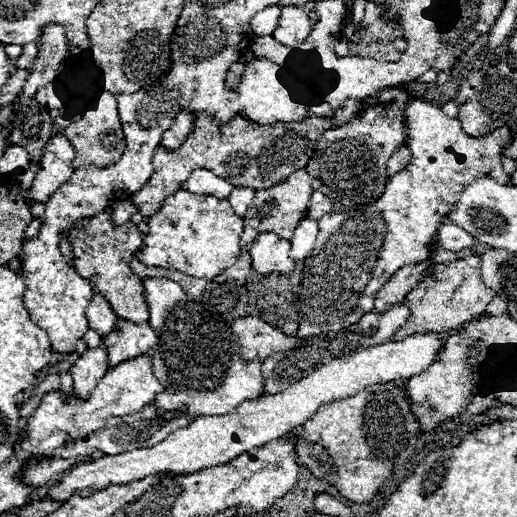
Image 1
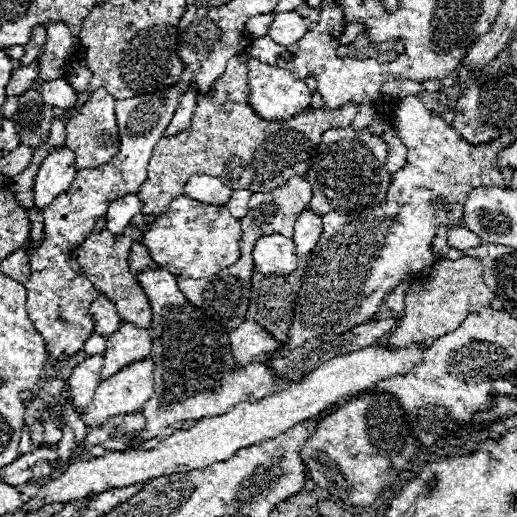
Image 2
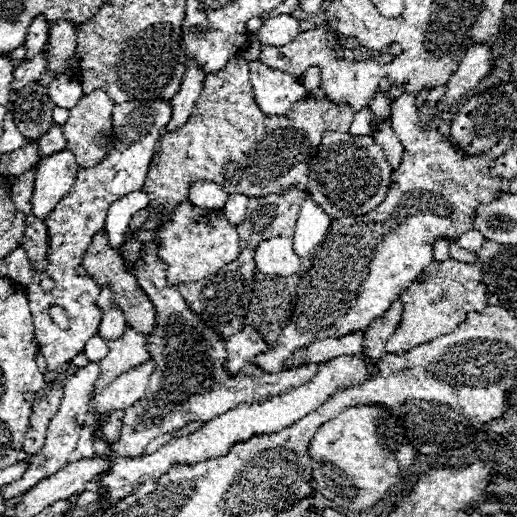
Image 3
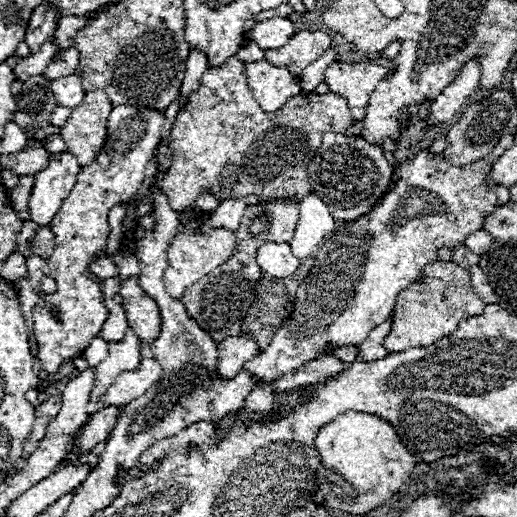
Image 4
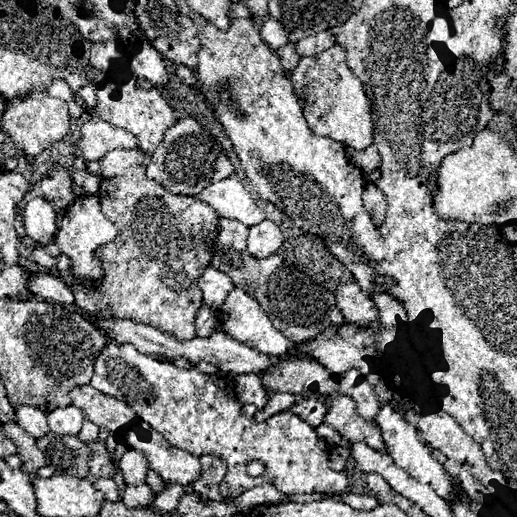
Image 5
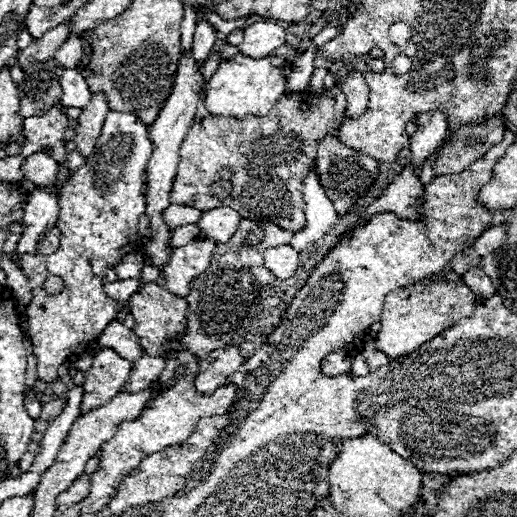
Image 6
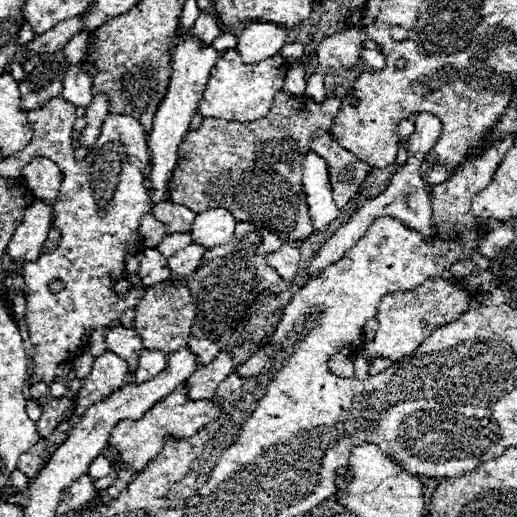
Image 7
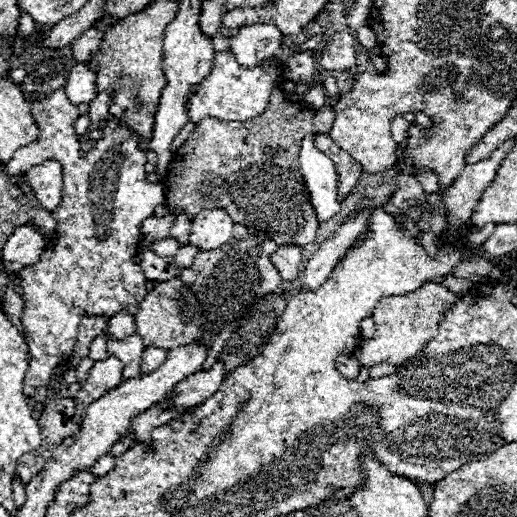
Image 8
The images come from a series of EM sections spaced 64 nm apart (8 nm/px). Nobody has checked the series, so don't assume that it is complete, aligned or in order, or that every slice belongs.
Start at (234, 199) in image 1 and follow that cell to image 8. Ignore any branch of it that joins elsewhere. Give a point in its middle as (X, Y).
(212, 229)

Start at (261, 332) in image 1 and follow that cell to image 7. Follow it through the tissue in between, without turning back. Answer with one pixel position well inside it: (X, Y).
(205, 382)

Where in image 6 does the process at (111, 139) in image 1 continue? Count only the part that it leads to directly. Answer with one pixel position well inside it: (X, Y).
(92, 118)

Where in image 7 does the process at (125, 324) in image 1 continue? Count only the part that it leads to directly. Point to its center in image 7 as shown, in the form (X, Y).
(110, 373)

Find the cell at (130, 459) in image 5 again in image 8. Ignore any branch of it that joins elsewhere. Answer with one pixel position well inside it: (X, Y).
(47, 180)

